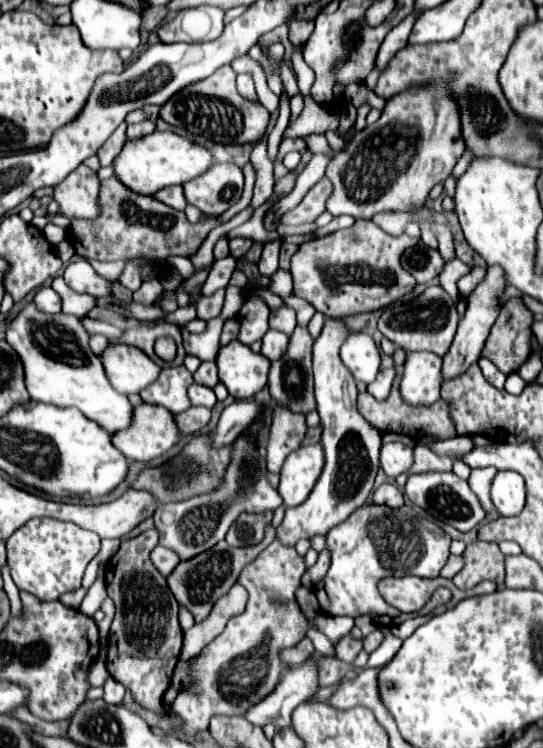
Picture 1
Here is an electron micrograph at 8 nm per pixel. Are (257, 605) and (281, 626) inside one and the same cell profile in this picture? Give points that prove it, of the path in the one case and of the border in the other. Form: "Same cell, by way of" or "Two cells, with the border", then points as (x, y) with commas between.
Same cell, by way of (272, 613)

